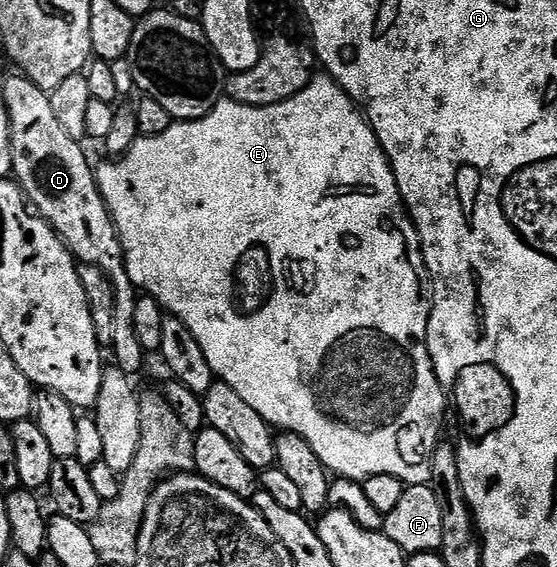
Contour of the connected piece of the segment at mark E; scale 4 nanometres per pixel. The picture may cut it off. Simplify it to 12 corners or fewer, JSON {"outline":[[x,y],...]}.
{"outline":[[329,76],[95,169],[336,478],[431,479],[419,233]]}

